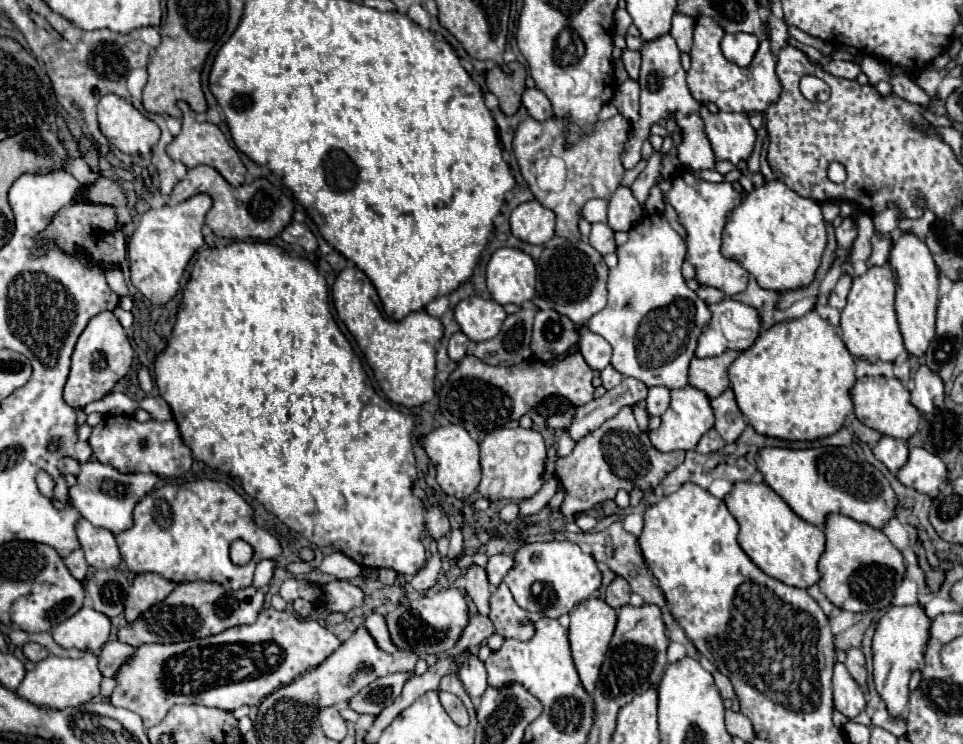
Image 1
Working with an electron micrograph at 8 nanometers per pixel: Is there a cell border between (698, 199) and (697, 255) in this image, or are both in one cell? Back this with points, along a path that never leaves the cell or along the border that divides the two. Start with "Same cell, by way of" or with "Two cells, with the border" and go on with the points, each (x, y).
Same cell, by way of (699, 225)

